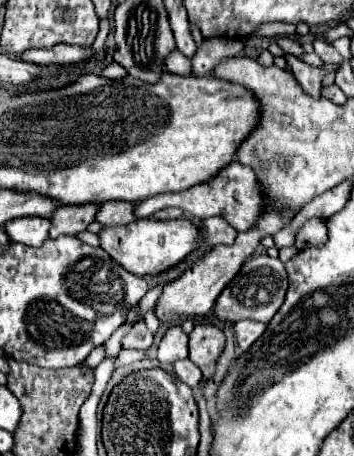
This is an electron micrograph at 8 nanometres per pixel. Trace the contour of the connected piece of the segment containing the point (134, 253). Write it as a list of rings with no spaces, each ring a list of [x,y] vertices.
[[[187,218],[165,220],[165,222],[161,222],[161,220],[137,220],[137,222],[127,224],[127,226],[103,228],[99,232],[99,240],[101,240],[101,248],[107,250],[107,254],[113,260],[117,260],[127,272],[137,274],[137,276],[145,276],[145,274],[155,276],[155,274],[161,274],[161,272],[177,266],[193,250],[197,250],[199,240],[201,240],[201,232]]]

